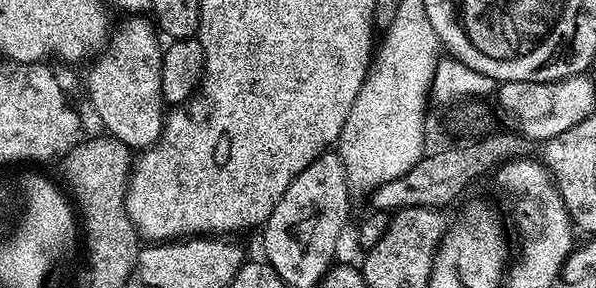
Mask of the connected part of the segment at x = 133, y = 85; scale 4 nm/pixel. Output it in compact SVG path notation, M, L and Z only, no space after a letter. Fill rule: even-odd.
M148 16L126 17L129 18L118 29L116 26L112 30L105 52L92 62L88 104L99 111L99 119L103 119L108 136L119 139L130 150L144 151L161 138L167 116L161 100L163 45L157 42L158 30Z

